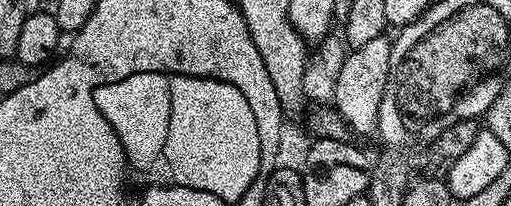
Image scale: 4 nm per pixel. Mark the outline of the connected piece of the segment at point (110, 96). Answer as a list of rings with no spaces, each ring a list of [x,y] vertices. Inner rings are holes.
[[[141,71],[127,78],[106,83],[93,90],[93,102],[100,114],[108,120],[116,136],[120,138],[127,163],[134,171],[150,171],[161,161],[164,143],[167,142],[171,94],[168,93],[169,79],[165,73]]]

